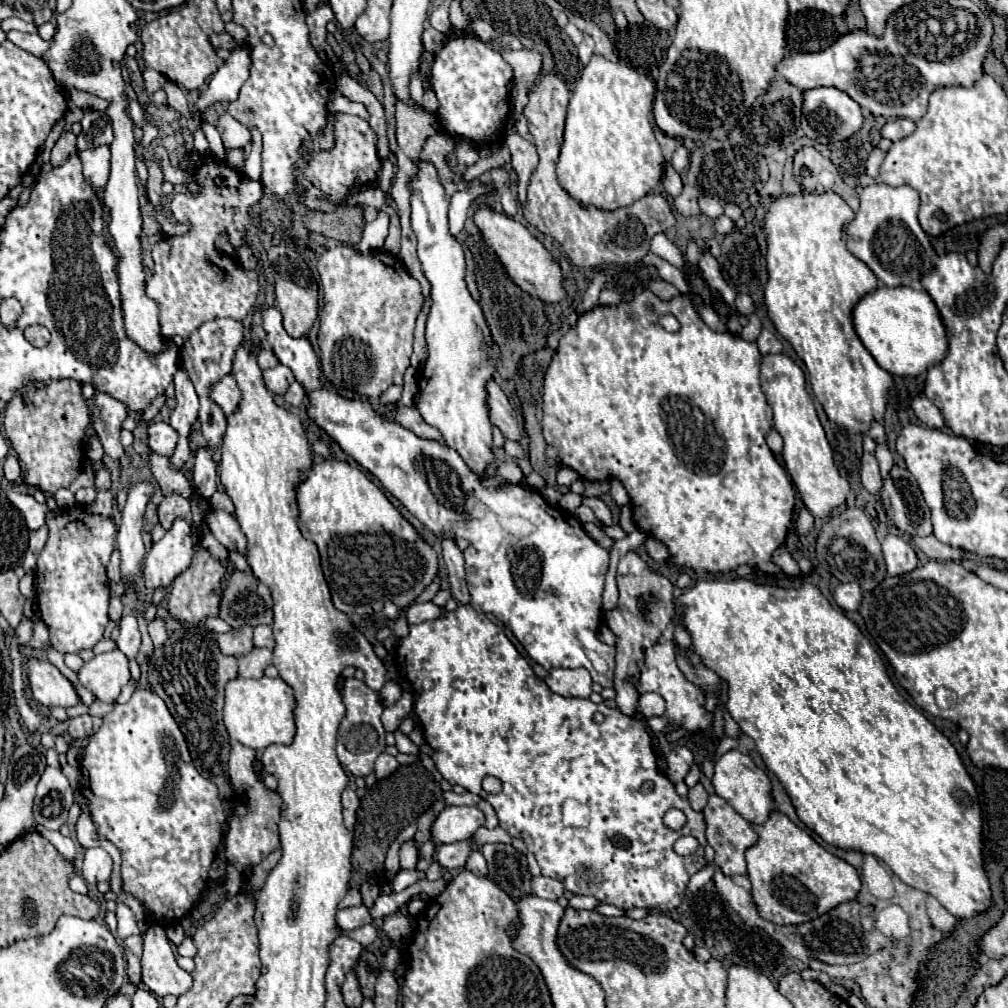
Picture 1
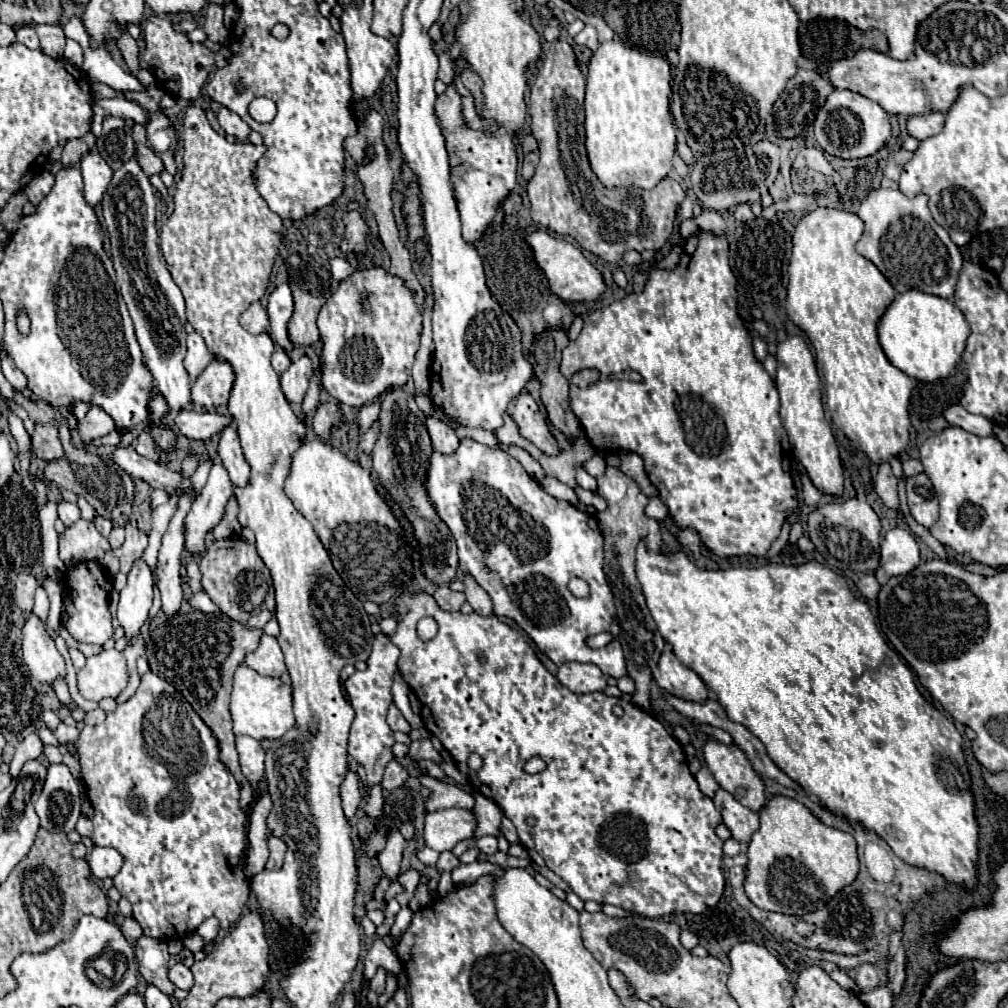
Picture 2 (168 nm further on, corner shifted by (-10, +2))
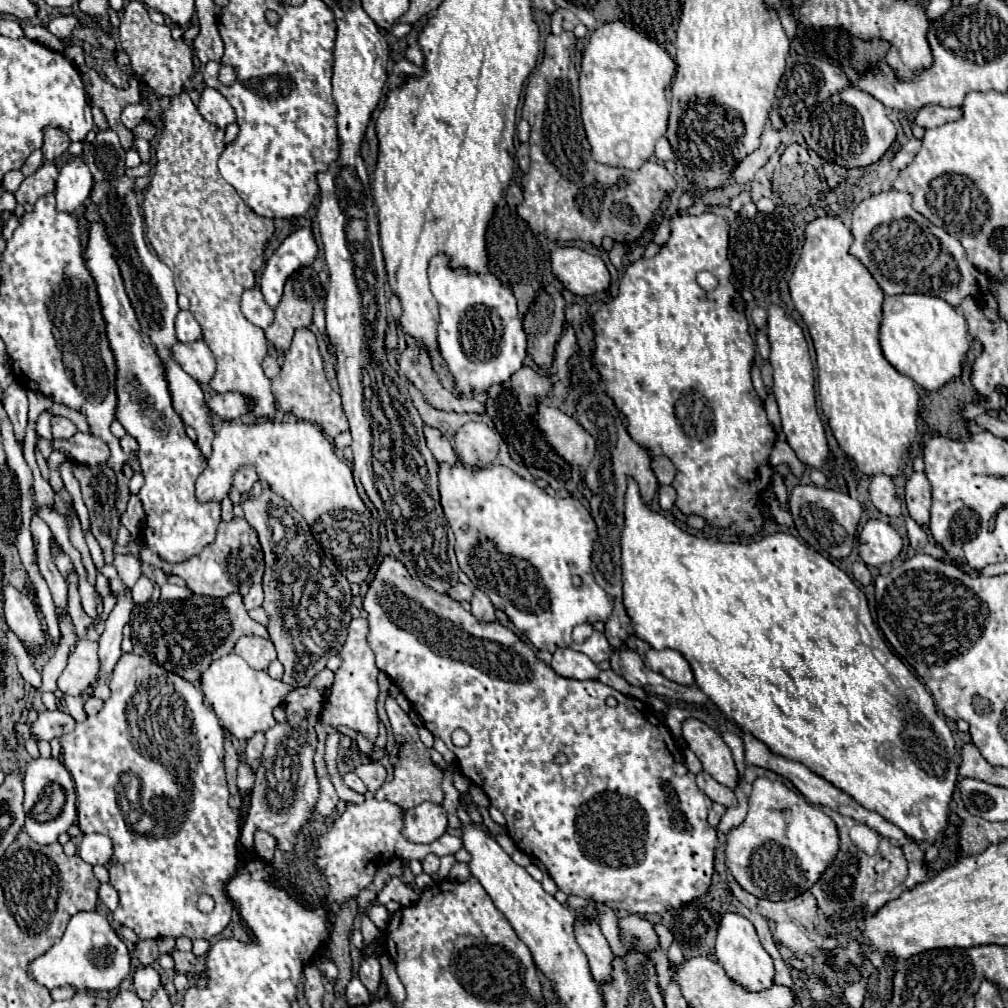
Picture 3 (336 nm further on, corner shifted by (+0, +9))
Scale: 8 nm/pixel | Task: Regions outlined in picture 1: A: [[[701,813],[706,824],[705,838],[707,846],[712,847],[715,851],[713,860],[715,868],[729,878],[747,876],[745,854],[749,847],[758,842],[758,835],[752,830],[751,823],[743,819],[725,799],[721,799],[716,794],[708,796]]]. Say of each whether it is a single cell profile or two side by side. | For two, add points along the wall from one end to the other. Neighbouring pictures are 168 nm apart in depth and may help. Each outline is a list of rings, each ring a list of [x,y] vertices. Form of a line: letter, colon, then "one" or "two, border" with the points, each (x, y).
A: one

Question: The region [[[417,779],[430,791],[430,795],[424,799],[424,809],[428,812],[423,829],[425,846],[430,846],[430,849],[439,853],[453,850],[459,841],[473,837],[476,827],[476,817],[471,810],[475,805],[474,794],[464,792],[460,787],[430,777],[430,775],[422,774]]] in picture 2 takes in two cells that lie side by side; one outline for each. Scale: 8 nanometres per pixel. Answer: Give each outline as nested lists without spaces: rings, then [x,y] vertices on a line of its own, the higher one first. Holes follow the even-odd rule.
[[[422,774],[417,779],[430,791],[430,795],[424,799],[424,809],[427,812],[449,808],[468,810],[474,808],[474,794],[464,792],[460,787],[430,777],[430,775]]]
[[[449,808],[431,811],[425,816],[423,838],[433,851],[449,851],[463,839],[474,836],[476,817],[472,810]]]

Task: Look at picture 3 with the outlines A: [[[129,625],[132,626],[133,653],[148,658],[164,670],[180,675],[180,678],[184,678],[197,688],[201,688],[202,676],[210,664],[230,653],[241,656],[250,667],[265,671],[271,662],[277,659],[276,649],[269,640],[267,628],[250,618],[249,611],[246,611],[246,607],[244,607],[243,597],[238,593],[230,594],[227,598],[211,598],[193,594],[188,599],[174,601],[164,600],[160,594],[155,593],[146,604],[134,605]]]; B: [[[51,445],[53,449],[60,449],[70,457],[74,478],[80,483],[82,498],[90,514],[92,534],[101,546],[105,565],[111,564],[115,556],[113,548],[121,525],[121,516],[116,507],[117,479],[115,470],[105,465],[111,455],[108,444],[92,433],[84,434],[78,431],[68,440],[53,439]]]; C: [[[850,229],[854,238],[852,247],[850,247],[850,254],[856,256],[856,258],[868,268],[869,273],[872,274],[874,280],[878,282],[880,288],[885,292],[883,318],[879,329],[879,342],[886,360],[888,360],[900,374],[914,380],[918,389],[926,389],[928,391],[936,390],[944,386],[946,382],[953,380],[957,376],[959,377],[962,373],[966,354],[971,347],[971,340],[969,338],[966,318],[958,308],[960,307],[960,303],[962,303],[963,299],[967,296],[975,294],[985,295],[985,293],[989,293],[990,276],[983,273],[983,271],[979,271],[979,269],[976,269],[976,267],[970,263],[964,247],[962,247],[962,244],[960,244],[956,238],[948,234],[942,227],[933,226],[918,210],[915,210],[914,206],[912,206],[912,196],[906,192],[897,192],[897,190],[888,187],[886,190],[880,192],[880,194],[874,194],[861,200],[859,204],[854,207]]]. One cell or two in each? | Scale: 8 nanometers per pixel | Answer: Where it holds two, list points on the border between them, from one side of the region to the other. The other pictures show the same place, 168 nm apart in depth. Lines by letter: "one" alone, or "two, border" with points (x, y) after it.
A: two, border (268, 639), (260, 635), (245, 634), (234, 644), (233, 652)
B: two, border (71, 462), (88, 464), (104, 465)
C: two, border (885, 295), (904, 292), (923, 293), (941, 297), (957, 308)

